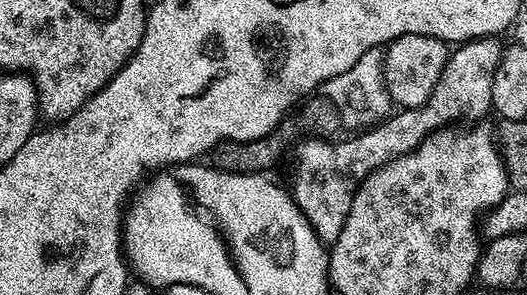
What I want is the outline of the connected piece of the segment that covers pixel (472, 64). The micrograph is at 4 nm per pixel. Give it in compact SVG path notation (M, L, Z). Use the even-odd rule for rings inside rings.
M476 38L473 42L461 43L455 49L458 51L447 57L434 94L423 106L399 109L377 126L369 127L365 132L351 137L354 138L351 142L342 142L339 146L333 146L333 141L310 136L297 147L298 171L294 174L292 193L294 201L319 236L325 235L325 230L330 236L342 231L344 220L348 220L348 212L352 208L352 200L372 171L412 152L433 130L449 127L457 123L454 122L457 118L482 120L486 113L491 113L492 80L504 49L503 43L498 42L501 41L494 38Z

